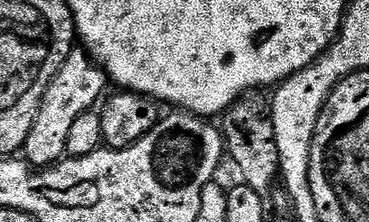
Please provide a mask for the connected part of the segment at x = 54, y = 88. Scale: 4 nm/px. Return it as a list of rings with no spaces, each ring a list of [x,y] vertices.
[[[74,50],[65,58],[58,74],[54,74],[50,86],[46,86],[46,94],[42,94],[34,126],[30,126],[30,134],[26,134],[22,156],[33,169],[51,168],[65,159],[66,137],[71,124],[101,103],[105,95],[104,84],[106,85],[104,69],[88,55],[87,51]]]

